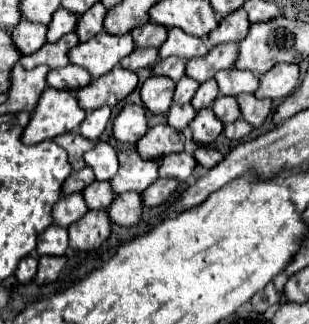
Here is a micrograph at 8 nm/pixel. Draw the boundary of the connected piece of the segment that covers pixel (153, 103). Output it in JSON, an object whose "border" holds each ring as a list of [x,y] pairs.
{"border":[[[157,75],[149,77],[141,87],[141,99],[145,109],[149,109],[155,115],[167,113],[173,103],[173,91],[175,91],[175,83],[171,79]]]}

